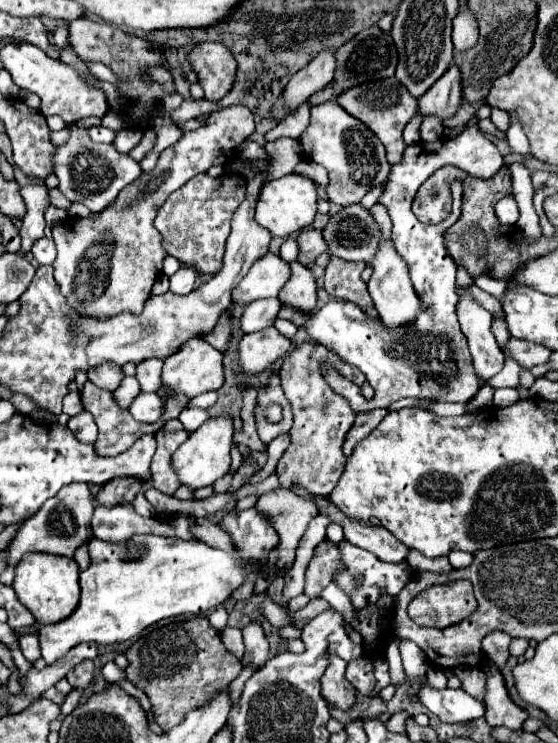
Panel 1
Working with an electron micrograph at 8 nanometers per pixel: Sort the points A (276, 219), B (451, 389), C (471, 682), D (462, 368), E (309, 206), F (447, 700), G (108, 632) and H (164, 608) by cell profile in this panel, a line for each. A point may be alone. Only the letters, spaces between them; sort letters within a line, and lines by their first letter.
A E
B D
C
F
G H

